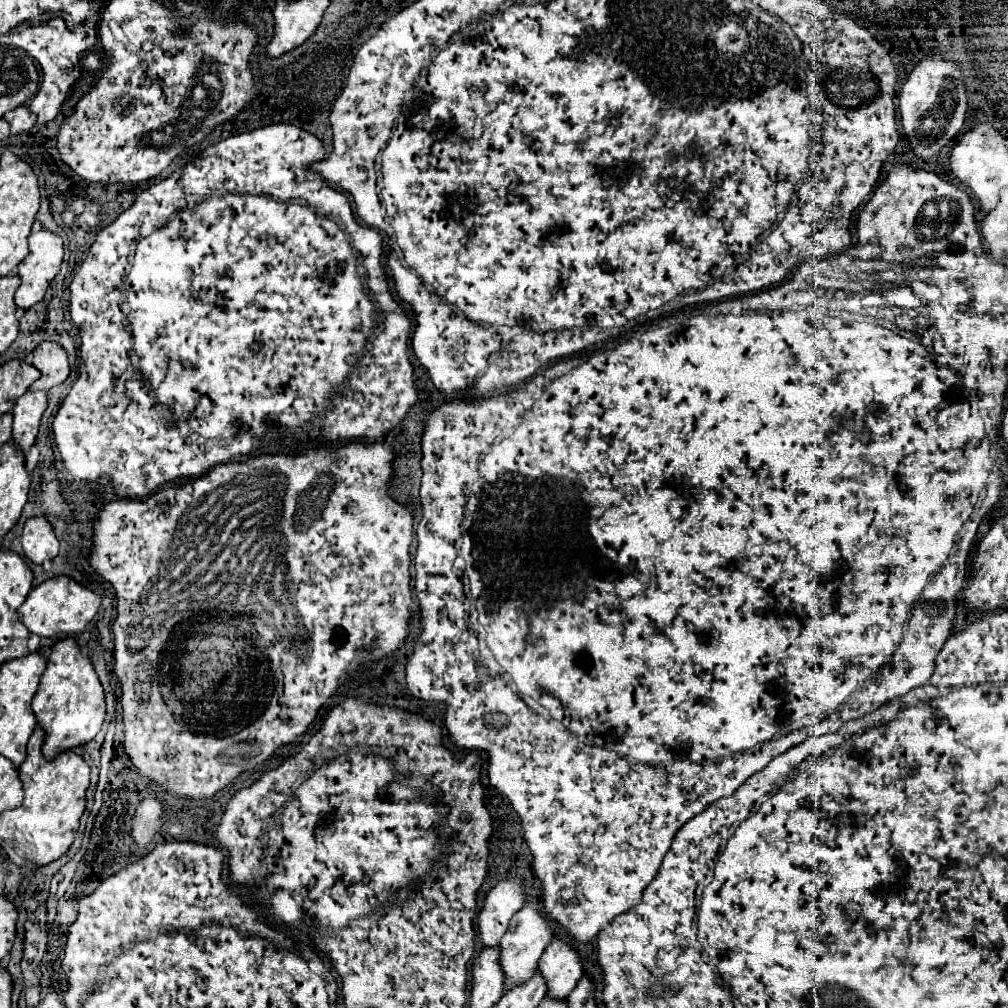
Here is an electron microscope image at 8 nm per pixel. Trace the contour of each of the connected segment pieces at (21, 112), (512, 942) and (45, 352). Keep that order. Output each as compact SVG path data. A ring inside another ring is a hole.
M17 106L15 110L9 110L3 118L11 124L11 134L25 132L37 122L37 116L33 116L33 112L29 112L25 106Z
M525 902L525 906L511 918L507 934L501 938L501 968L505 972L505 986L513 988L533 976L537 962L553 938L553 924L541 910L539 902Z
M41 342L33 350L33 366L41 370L41 378L31 390L51 390L53 386L65 382L71 374L69 356L57 342Z

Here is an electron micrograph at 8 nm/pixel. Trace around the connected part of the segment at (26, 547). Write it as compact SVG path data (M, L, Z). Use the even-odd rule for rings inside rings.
M33 516L25 522L21 544L25 556L33 564L43 564L47 558L55 558L59 552L59 540L45 516Z

